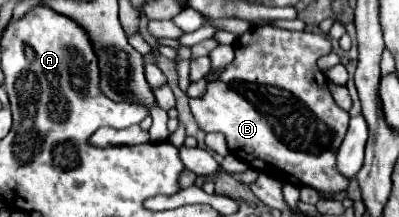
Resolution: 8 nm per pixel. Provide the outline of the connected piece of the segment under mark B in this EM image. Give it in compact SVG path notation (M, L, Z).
M270 25L250 27L234 43L234 61L218 79L206 85L202 97L190 99L190 109L198 127L204 133L222 133L232 155L244 159L256 171L272 175L280 183L306 185L316 189L322 197L344 191L348 181L336 171L336 151L346 135L350 115L336 105L328 89L328 79L316 65L316 61L330 51L332 43L324 33L286 31Z

